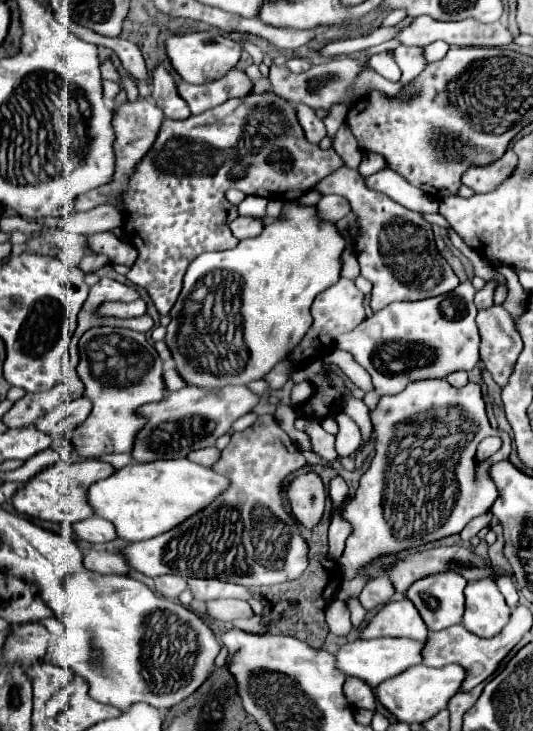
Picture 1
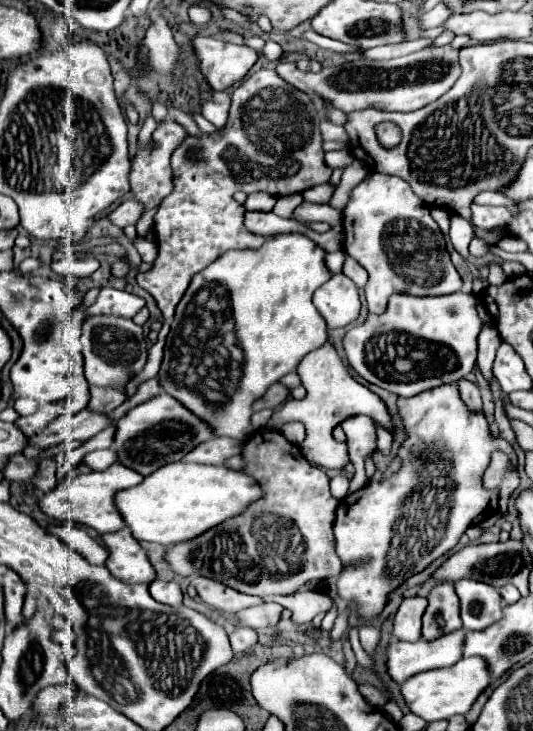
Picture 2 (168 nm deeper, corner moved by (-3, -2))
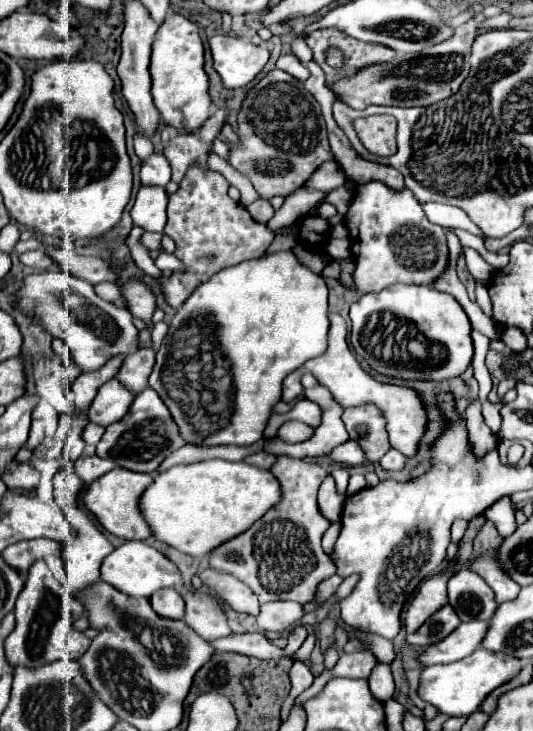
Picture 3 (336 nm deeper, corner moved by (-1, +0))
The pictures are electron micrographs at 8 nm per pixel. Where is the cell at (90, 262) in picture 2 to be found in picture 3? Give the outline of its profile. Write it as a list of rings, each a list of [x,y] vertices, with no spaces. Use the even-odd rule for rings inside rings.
[[[30,250],[30,252],[24,252],[20,254],[20,262],[24,266],[30,266],[34,270],[48,270],[52,266],[52,260],[42,252],[42,250]]]

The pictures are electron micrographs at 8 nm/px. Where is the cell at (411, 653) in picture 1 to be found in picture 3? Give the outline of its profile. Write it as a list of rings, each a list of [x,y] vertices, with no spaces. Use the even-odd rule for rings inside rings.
[[[490,622],[460,624],[448,638],[444,638],[444,642],[438,642],[436,646],[426,648],[426,652],[420,656],[420,662],[424,666],[430,666],[430,664],[448,664],[448,662],[462,660],[480,646],[488,628],[490,628]]]

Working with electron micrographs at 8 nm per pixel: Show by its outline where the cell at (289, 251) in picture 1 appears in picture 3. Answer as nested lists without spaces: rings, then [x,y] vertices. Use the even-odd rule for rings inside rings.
[[[290,250],[272,254],[272,256],[266,256],[266,258],[256,258],[252,262],[240,262],[238,266],[232,266],[230,270],[220,270],[220,274],[214,274],[206,284],[196,288],[196,292],[184,302],[182,308],[178,308],[178,312],[172,318],[172,324],[168,328],[168,334],[158,348],[156,366],[154,366],[154,372],[150,374],[148,384],[164,400],[164,404],[168,406],[174,422],[178,424],[180,436],[188,444],[198,444],[198,446],[226,446],[226,444],[250,446],[250,444],[254,444],[262,438],[264,428],[266,428],[270,416],[274,414],[274,406],[282,398],[282,380],[292,370],[300,368],[306,360],[324,354],[326,348],[328,348],[326,336],[328,336],[328,288],[318,274],[304,268]],[[186,328],[212,330],[214,332],[212,346],[230,364],[228,374],[230,374],[232,386],[234,386],[234,412],[232,412],[228,424],[224,428],[220,428],[220,432],[214,432],[210,436],[196,434],[196,430],[188,422],[188,418],[178,416],[176,402],[172,402],[172,398],[168,398],[168,392],[164,390],[164,386],[160,382],[160,370],[162,370],[162,366],[168,364],[170,350],[184,350],[184,346],[182,346],[184,340],[178,342],[178,348],[176,348],[176,336],[180,334],[180,330],[186,330]]]

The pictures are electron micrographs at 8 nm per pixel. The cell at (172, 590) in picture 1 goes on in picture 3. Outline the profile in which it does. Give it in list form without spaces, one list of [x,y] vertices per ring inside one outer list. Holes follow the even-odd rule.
[[[158,590],[150,598],[150,604],[160,618],[180,620],[184,616],[184,600],[174,590]]]

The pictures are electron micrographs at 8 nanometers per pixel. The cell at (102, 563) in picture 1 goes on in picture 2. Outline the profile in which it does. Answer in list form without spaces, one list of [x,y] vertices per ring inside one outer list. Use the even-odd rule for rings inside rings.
[[[50,526],[48,528],[50,534],[60,536],[70,548],[74,548],[74,552],[78,552],[80,556],[84,556],[90,564],[106,564],[108,558],[108,550],[104,546],[100,546],[94,538],[90,538],[82,528],[76,526]]]

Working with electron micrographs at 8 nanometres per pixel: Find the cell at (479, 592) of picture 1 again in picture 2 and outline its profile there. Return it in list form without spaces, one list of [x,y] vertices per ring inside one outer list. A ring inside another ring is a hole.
[[[458,580],[456,594],[460,598],[462,622],[466,630],[486,630],[494,622],[502,620],[502,596],[490,584],[478,580]]]

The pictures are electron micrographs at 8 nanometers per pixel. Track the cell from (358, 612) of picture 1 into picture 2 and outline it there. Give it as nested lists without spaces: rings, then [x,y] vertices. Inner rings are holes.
[[[364,622],[359,629],[359,640],[364,651],[371,655],[375,651],[378,640],[380,640],[380,632],[372,624]]]

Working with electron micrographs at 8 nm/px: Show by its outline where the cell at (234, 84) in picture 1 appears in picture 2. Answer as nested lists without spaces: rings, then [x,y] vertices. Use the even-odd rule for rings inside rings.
[[[220,90],[220,92],[210,92],[210,96],[204,98],[200,112],[216,128],[222,128],[222,124],[226,124],[228,108],[230,108],[230,96],[226,90]]]

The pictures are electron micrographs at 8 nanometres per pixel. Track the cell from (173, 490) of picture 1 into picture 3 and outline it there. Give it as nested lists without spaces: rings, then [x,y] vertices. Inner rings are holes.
[[[202,460],[186,466],[174,466],[164,474],[156,474],[152,488],[140,498],[144,518],[154,530],[154,536],[172,548],[190,554],[212,554],[220,544],[246,532],[270,508],[282,500],[280,482],[270,470],[248,462]]]

